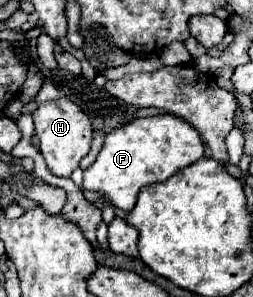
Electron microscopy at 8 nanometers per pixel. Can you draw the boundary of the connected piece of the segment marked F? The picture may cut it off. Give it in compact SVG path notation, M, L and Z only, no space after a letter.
M172 114L136 118L134 122L106 134L104 146L96 156L94 164L84 170L82 186L84 190L98 190L106 194L116 208L130 212L142 186L164 182L174 172L194 164L202 156L204 144L198 132L186 120Z

